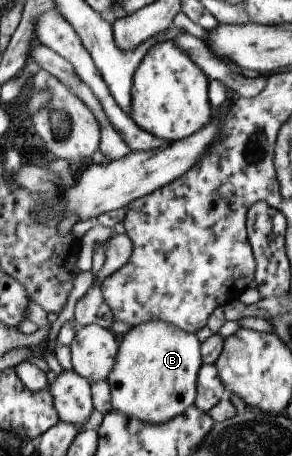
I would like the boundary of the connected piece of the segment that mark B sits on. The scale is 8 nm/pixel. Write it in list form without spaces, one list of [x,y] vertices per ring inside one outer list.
[[[159,320],[131,328],[119,336],[118,354],[105,380],[110,385],[111,411],[144,424],[161,425],[174,420],[195,405],[202,365],[201,343],[196,334]]]

